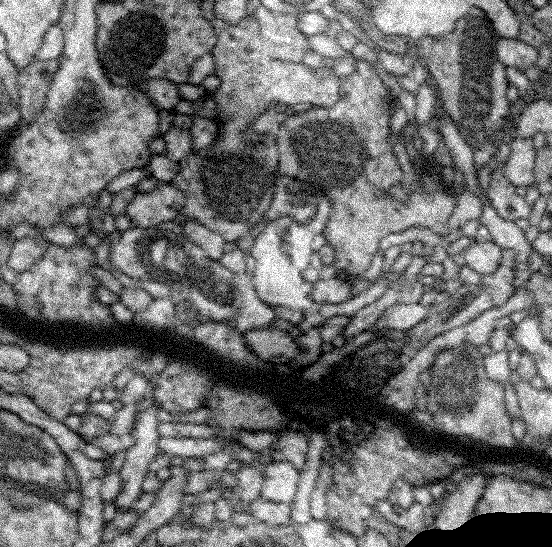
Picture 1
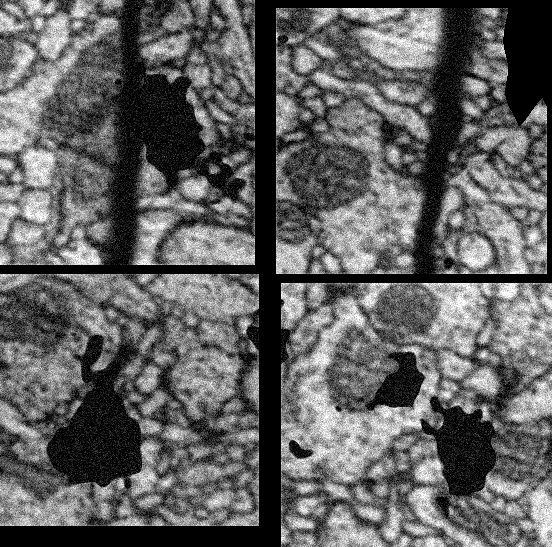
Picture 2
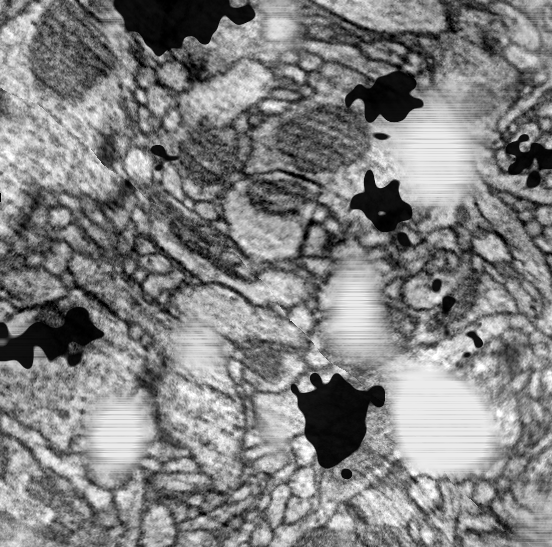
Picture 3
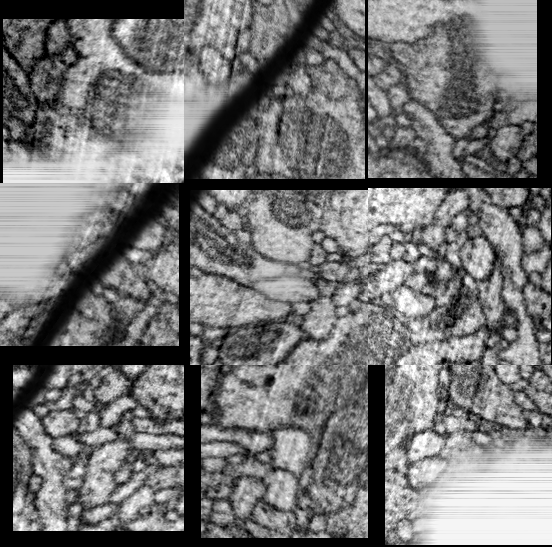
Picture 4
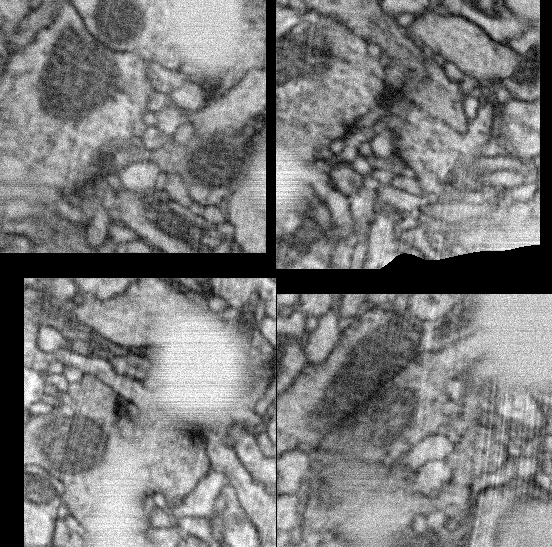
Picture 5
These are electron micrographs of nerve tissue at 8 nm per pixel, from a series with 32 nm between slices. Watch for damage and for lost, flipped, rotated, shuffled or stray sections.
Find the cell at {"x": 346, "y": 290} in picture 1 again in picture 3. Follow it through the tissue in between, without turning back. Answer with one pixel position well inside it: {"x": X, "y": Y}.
{"x": 320, "y": 267}

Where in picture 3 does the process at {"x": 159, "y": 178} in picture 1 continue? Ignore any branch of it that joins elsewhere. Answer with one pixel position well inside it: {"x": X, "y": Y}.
{"x": 147, "y": 120}

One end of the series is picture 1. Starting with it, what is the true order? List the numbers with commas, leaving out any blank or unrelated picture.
1, 4, 2, 5, 3

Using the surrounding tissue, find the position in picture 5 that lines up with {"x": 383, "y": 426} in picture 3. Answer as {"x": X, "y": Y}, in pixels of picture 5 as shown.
{"x": 376, "y": 428}

